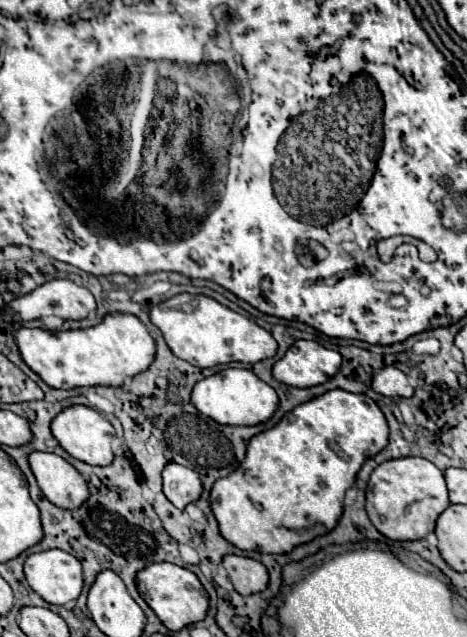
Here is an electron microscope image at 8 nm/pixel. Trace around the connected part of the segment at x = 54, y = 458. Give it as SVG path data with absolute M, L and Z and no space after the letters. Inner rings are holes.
M31 452L29 466L45 498L59 508L79 508L87 496L87 482L61 456L51 452Z

